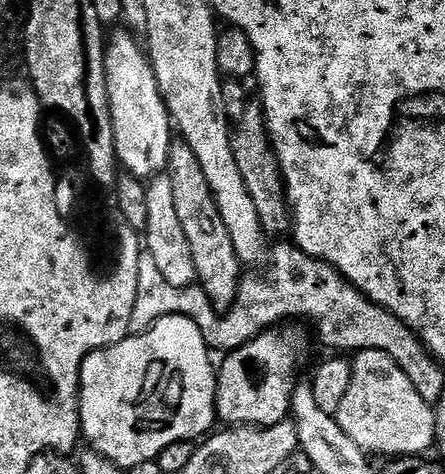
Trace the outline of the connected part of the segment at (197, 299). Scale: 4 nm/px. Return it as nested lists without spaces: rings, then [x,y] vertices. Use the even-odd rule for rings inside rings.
[[[294,243],[279,244],[276,248],[274,245],[266,268],[267,273],[264,276],[244,275],[242,277],[237,298],[231,303],[231,307],[221,314],[220,309],[216,308],[212,300],[207,297],[203,288],[198,286],[174,288],[165,280],[165,274],[157,270],[157,262],[153,262],[151,256],[140,255],[137,270],[136,308],[131,316],[130,333],[146,332],[154,321],[163,316],[188,316],[201,330],[208,349],[216,353],[219,351],[219,354],[226,354],[245,346],[254,336],[260,336],[261,333],[282,325],[279,324],[282,320],[304,316],[305,319],[315,323],[315,328],[319,331],[320,342],[328,344],[331,348],[351,348],[350,350],[380,348],[382,352],[387,352],[390,356],[403,358],[403,355],[410,350],[411,343],[416,343],[415,333],[402,320],[397,319],[394,312],[390,312],[388,308],[383,308],[379,304],[374,304],[363,289],[356,288],[354,284],[348,282],[337,268],[303,252]]]

